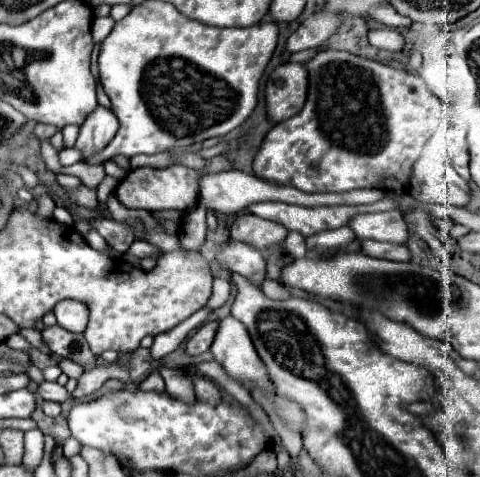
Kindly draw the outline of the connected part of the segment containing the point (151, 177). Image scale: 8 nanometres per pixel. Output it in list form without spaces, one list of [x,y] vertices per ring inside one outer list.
[[[214,157],[204,171],[194,171],[184,165],[172,165],[166,169],[140,167],[140,169],[132,169],[128,173],[128,177],[122,179],[122,183],[116,187],[116,197],[128,209],[146,209],[146,211],[178,209],[178,211],[184,211],[186,207],[190,207],[198,201],[198,177],[202,173],[218,173],[218,171],[228,171],[228,169],[232,169],[232,167],[222,157]]]

